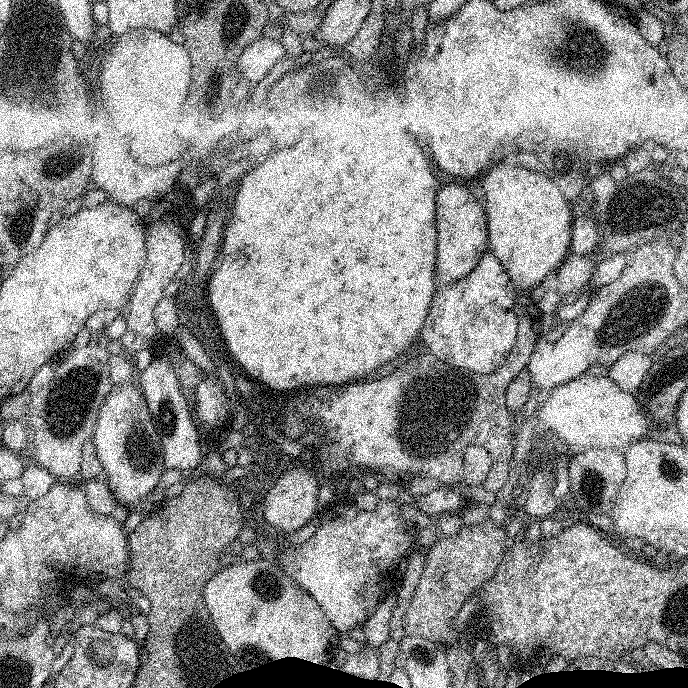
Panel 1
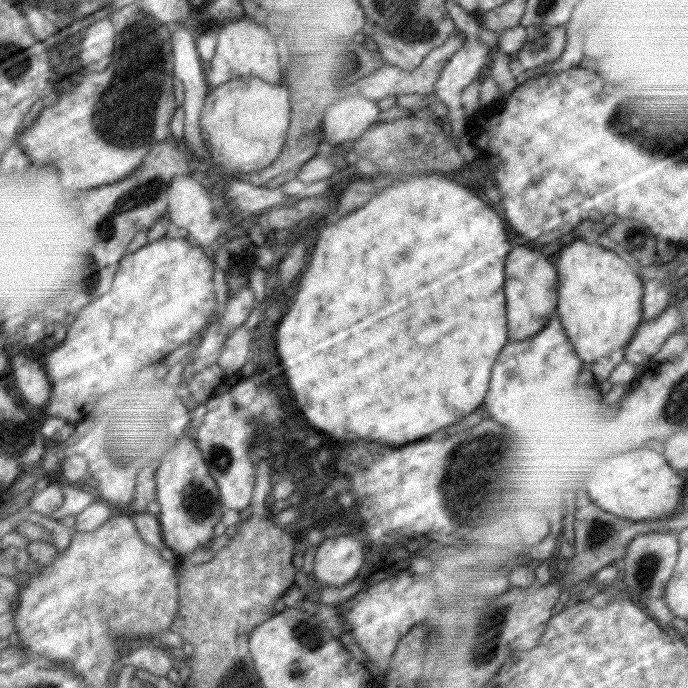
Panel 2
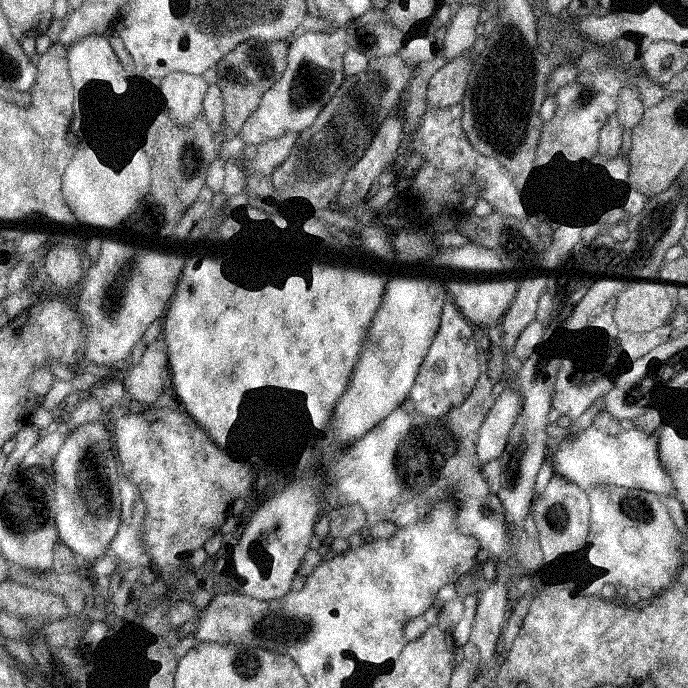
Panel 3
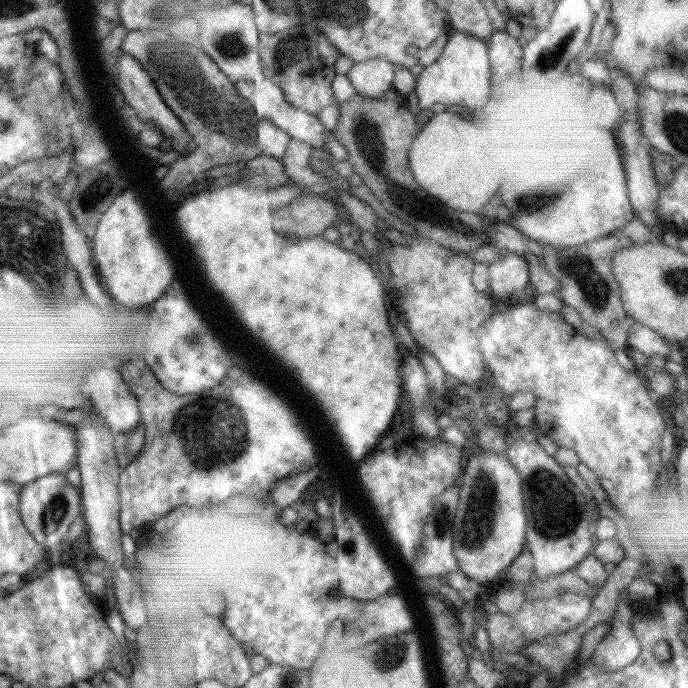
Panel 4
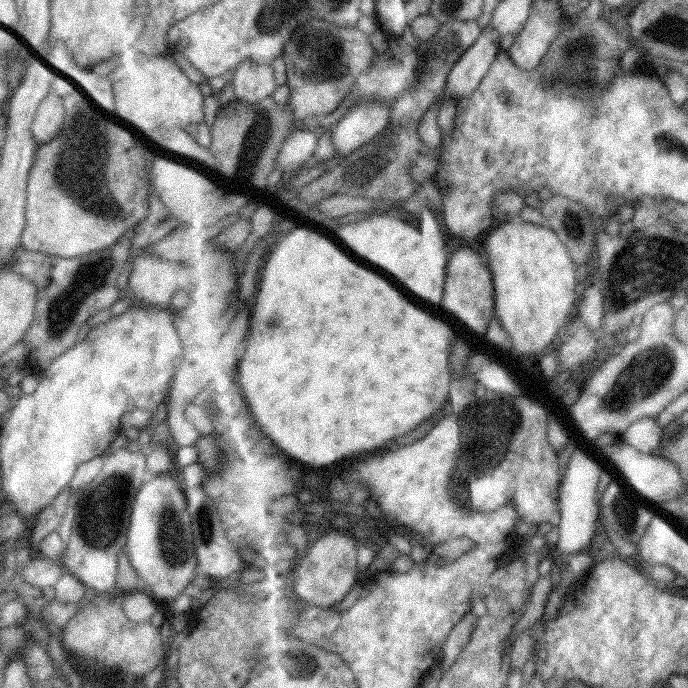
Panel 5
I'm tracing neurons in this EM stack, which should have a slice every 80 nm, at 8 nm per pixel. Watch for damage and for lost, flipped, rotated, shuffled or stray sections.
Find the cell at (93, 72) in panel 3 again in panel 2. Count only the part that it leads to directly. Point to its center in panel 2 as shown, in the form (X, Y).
(245, 49)

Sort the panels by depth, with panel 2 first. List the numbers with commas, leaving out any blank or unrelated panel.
2, 1, 5, 4, 3

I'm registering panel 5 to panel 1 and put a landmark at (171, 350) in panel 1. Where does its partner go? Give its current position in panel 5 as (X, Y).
(211, 451)

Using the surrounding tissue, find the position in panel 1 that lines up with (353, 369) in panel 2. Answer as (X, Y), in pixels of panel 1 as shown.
(291, 315)

